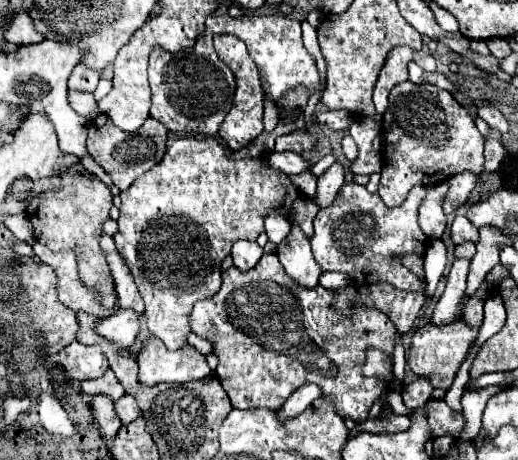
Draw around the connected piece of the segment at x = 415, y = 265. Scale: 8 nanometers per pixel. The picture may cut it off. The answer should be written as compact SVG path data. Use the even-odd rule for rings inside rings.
M415 254L410 256L405 256L402 259L402 264L404 266L410 268L413 272L417 274L417 276L422 276L424 278L424 256L416 256Z

